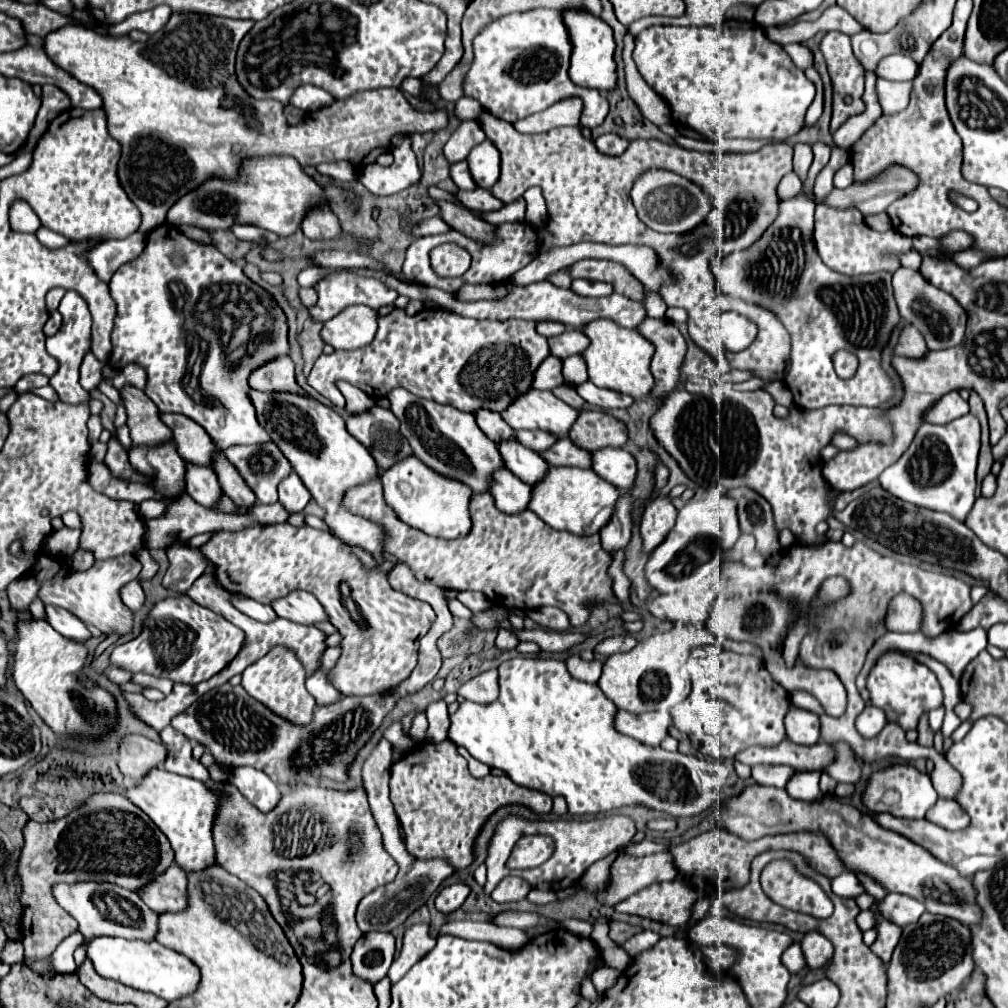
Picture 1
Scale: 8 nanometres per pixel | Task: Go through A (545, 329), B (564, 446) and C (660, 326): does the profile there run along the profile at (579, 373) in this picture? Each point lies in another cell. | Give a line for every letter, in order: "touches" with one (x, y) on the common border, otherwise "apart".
A: apart
B: apart
C: apart

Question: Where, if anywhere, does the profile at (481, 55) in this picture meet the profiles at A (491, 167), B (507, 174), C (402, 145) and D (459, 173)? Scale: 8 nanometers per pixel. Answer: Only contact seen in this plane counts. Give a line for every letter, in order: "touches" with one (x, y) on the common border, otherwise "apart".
A: apart
B: touches (499, 117)
C: apart
D: apart

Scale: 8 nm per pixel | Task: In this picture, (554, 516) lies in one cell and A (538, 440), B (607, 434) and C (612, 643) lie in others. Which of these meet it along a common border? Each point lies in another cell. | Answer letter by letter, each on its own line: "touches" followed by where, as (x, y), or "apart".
A: apart
B: apart
C: apart

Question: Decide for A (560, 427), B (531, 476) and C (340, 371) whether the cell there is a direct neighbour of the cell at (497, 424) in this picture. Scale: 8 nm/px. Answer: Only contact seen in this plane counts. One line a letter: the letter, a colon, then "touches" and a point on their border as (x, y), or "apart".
A: touches (507, 424)
B: touches (505, 440)
C: touches (488, 409)

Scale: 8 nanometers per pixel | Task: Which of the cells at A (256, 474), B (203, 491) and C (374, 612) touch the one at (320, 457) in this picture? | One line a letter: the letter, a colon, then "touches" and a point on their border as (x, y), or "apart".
A: touches (283, 453)
B: apart
C: touches (340, 539)

